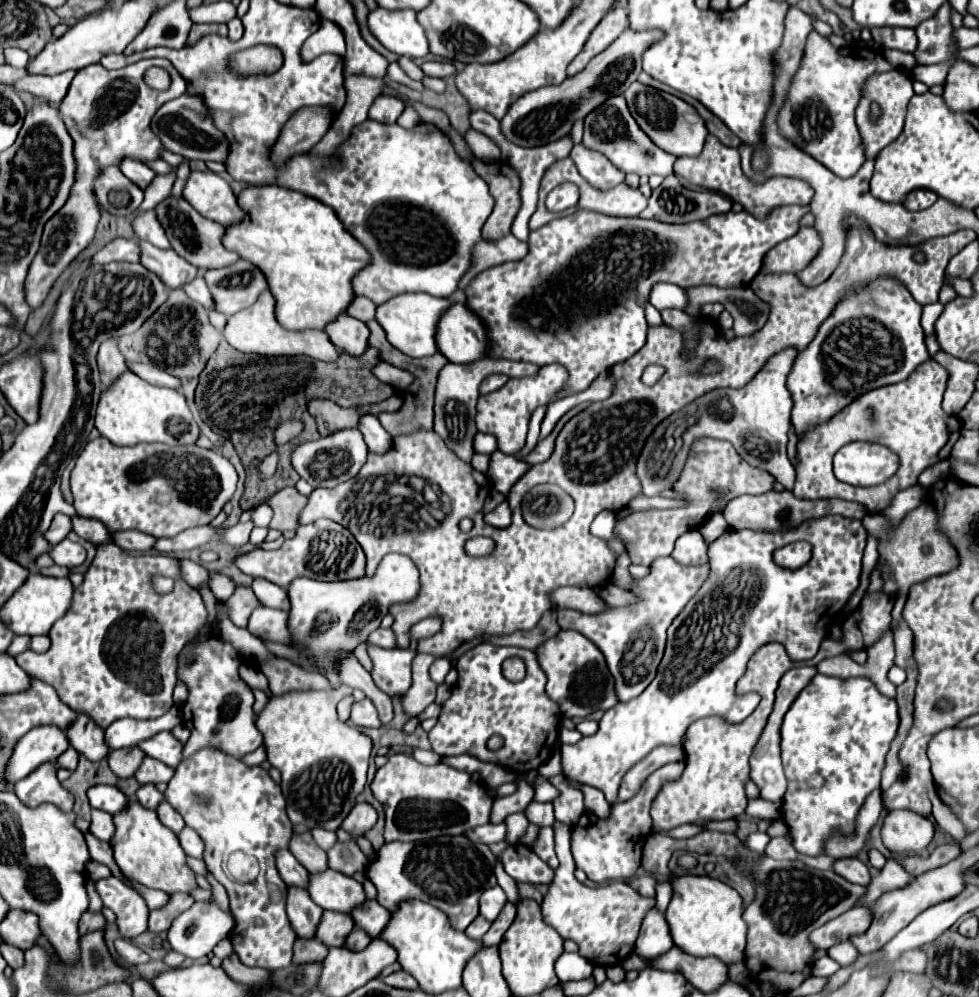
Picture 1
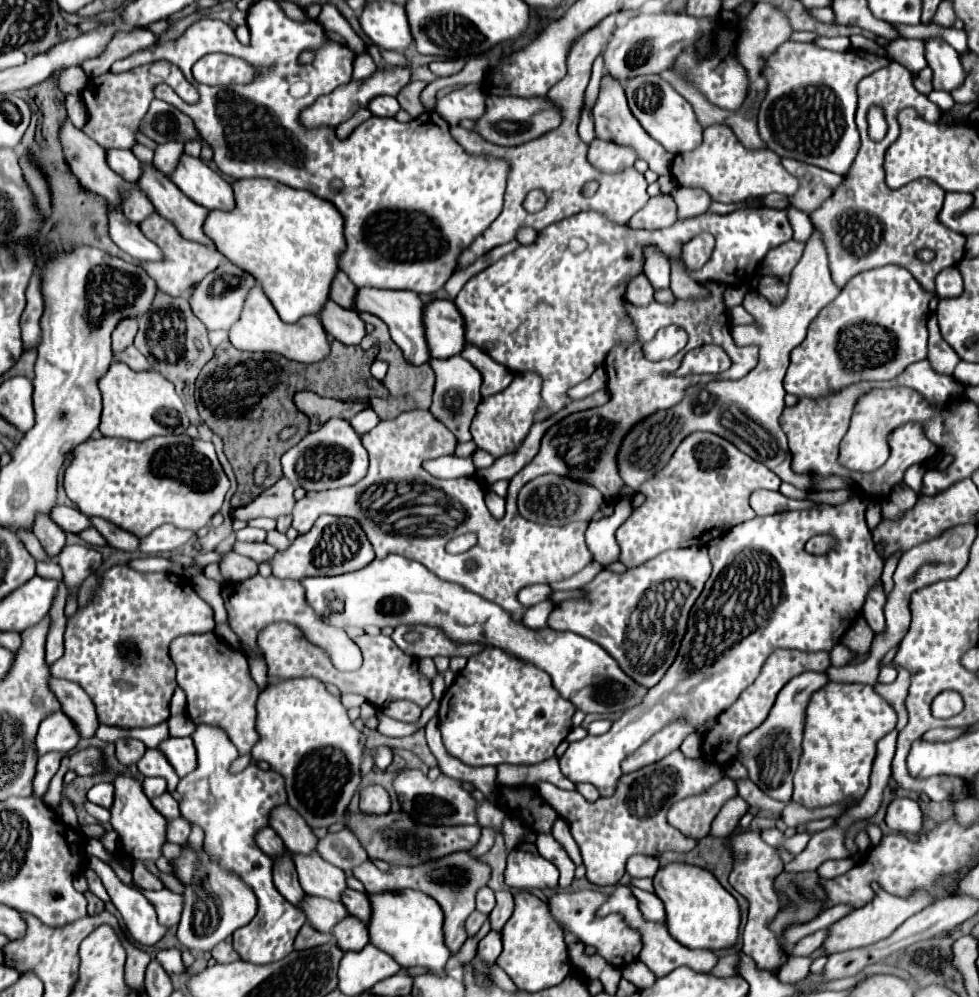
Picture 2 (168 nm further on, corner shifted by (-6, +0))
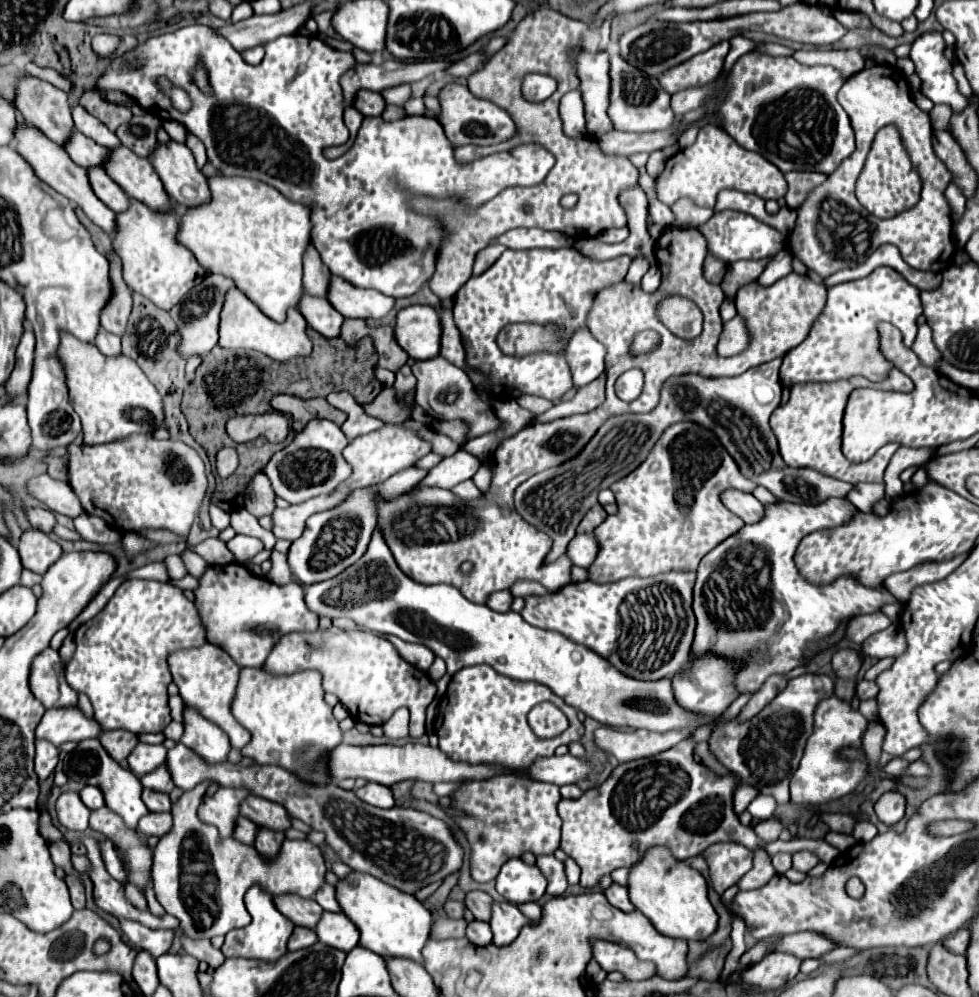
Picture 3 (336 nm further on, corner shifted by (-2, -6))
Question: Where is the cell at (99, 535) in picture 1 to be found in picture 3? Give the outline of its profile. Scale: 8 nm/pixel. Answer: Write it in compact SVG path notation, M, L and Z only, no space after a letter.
M28 509L28 521L34 529L40 529L44 533L52 533L54 525L56 525L56 515L50 509Z

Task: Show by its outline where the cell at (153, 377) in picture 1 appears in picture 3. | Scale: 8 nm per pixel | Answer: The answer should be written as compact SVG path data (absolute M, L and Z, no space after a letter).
M100 329L102 333L98 333L96 337L96 347L100 349L100 353L108 355L108 357L114 357L114 355L122 355L122 347L120 347L120 337Z

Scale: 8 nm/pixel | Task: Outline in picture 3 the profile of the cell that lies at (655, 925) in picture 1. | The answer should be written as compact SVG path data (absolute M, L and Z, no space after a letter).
M614 883L610 889L606 889L604 895L608 897L608 901L610 901L614 907L618 907L618 909L622 909L622 911L634 911L634 909L636 909L636 907L632 905L632 901L628 899L628 889L622 887L622 885L618 885L618 883Z

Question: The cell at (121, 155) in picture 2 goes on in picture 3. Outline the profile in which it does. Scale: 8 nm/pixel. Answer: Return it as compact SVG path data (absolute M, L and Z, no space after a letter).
M74 131L74 137L70 137L70 145L66 145L66 153L72 157L74 163L82 165L84 169L104 167L104 163L108 161L108 155L110 155L110 151L106 147L94 143L92 139L84 137L78 131Z

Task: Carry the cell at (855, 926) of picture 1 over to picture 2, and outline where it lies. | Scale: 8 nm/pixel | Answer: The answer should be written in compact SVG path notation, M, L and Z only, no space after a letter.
M816 931L814 935L808 935L806 939L800 939L794 949L790 951L790 957L806 957L810 953L814 953L826 939L826 931Z

